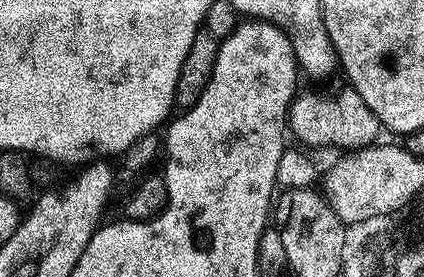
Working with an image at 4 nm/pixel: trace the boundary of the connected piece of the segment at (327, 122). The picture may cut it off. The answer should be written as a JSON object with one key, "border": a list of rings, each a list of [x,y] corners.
{"border":[[[345,90],[338,101],[323,99],[319,93],[298,94],[290,104],[287,116],[287,125],[291,127],[294,135],[309,145],[335,143],[340,149],[357,150],[375,143],[382,132],[382,126],[375,113],[371,112],[363,97],[357,91]]]}

